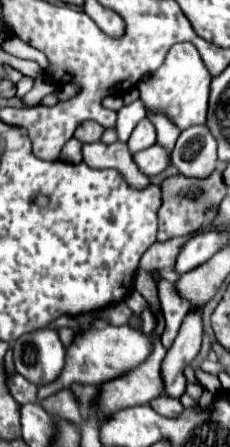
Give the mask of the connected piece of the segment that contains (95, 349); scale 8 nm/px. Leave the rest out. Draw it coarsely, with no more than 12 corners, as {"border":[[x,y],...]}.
{"border":[[93,325],[75,335],[44,399],[71,383],[101,385],[127,375],[161,337],[129,325]]}

